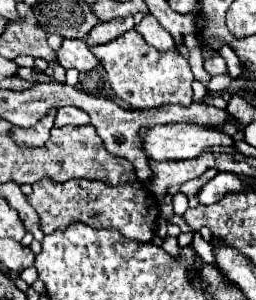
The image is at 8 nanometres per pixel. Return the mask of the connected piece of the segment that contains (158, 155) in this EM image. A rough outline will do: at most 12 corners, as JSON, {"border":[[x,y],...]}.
{"border":[[156,125],[142,141],[148,159],[194,159],[234,141],[212,125]]}

